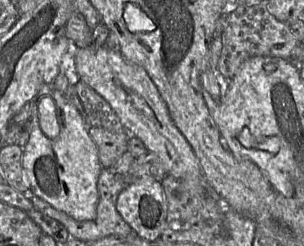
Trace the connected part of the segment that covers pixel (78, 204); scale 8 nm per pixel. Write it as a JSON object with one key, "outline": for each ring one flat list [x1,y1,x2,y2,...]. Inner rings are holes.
{"outline":[[43,87,39,97,51,97,58,108,61,131,53,139,40,129,38,104,31,116,31,134,24,147,22,166,32,192,55,209,66,213,78,221,96,218,99,200,97,181,102,170,97,147,88,133,88,125,78,110,53,87]]}

